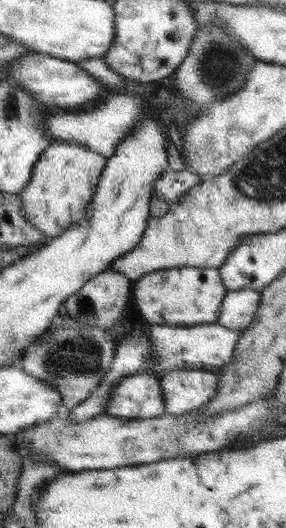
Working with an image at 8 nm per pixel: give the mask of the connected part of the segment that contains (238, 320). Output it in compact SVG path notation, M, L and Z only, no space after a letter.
M255 289L229 291L221 304L217 323L243 332L253 322L260 300L261 293Z

